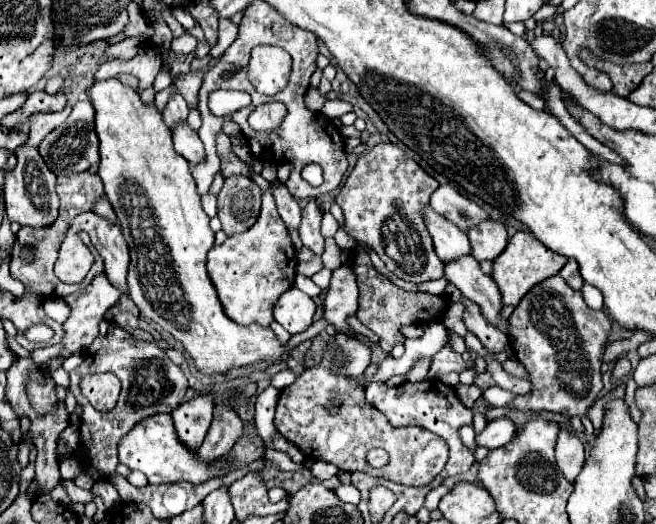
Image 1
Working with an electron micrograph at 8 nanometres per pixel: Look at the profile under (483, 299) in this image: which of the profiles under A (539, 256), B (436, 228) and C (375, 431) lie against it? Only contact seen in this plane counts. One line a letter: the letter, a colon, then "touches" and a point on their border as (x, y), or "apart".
A: touches (498, 289)
B: touches (457, 257)
C: apart

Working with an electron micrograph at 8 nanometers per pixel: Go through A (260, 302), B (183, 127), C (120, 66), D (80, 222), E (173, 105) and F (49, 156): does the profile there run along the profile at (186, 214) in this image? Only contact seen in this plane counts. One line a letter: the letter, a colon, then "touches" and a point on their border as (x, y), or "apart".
A: touches (219, 299)
B: touches (176, 150)
C: touches (105, 77)
D: touches (128, 254)
E: touches (165, 121)
F: touches (95, 130)

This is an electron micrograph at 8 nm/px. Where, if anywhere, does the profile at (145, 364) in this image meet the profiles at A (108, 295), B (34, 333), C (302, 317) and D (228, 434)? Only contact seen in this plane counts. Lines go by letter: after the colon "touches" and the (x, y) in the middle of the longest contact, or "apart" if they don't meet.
A: touches (95, 337)
B: apart
C: apart
D: apart

